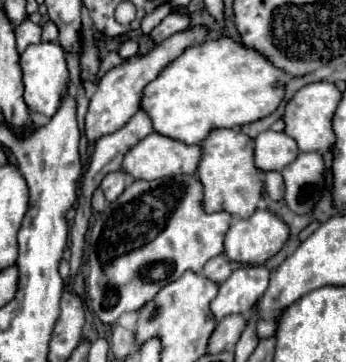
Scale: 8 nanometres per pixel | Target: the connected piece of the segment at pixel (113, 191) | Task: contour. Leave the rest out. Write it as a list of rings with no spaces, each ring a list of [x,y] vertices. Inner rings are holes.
[[[114,171],[114,173],[106,175],[106,177],[102,179],[100,187],[102,187],[102,191],[104,191],[104,195],[106,195],[108,201],[118,199],[118,195],[120,195],[120,193],[124,191],[124,187],[126,187],[126,173],[124,173],[124,171]]]

